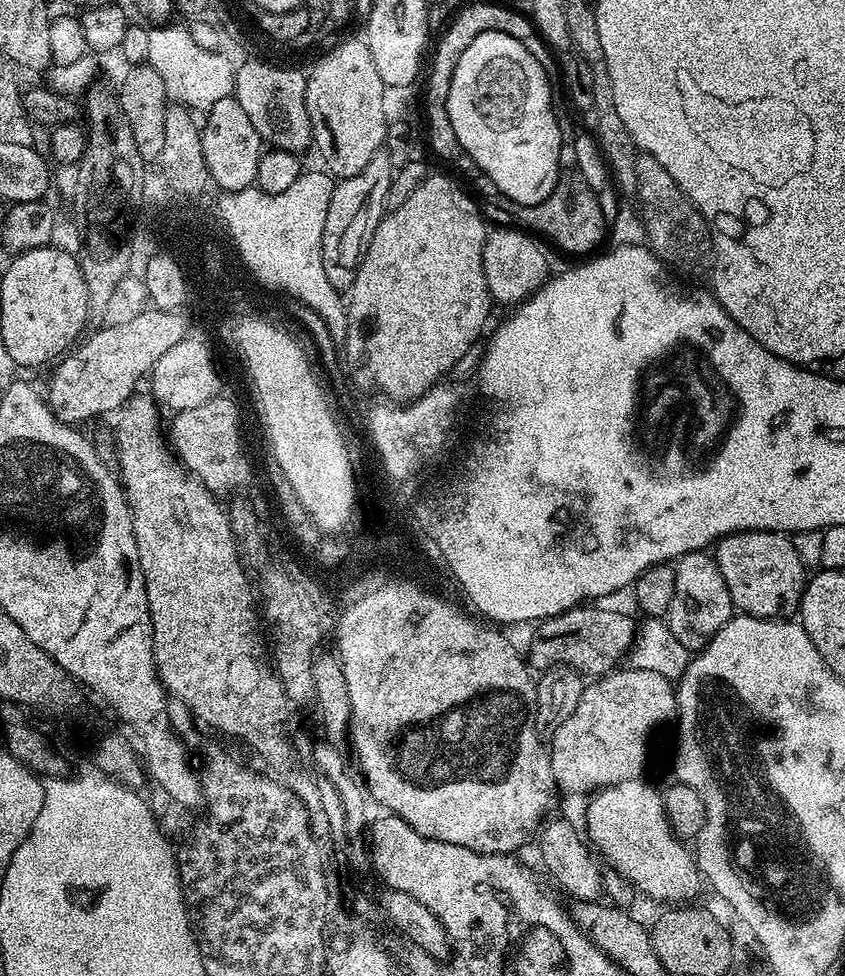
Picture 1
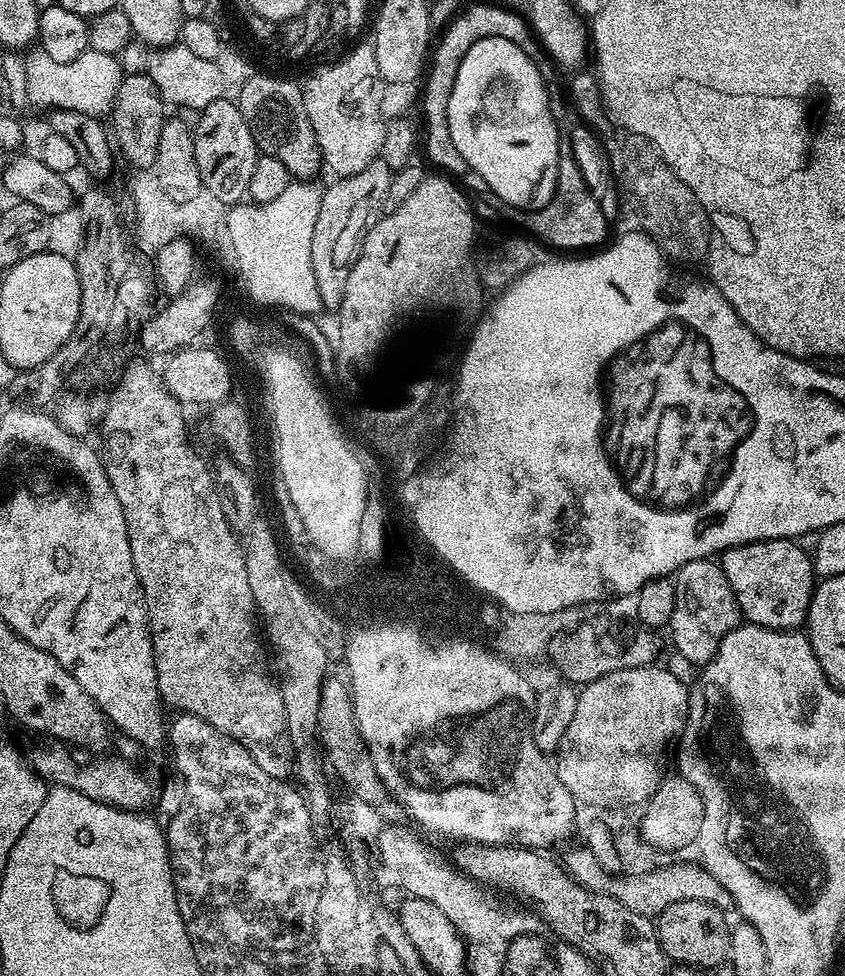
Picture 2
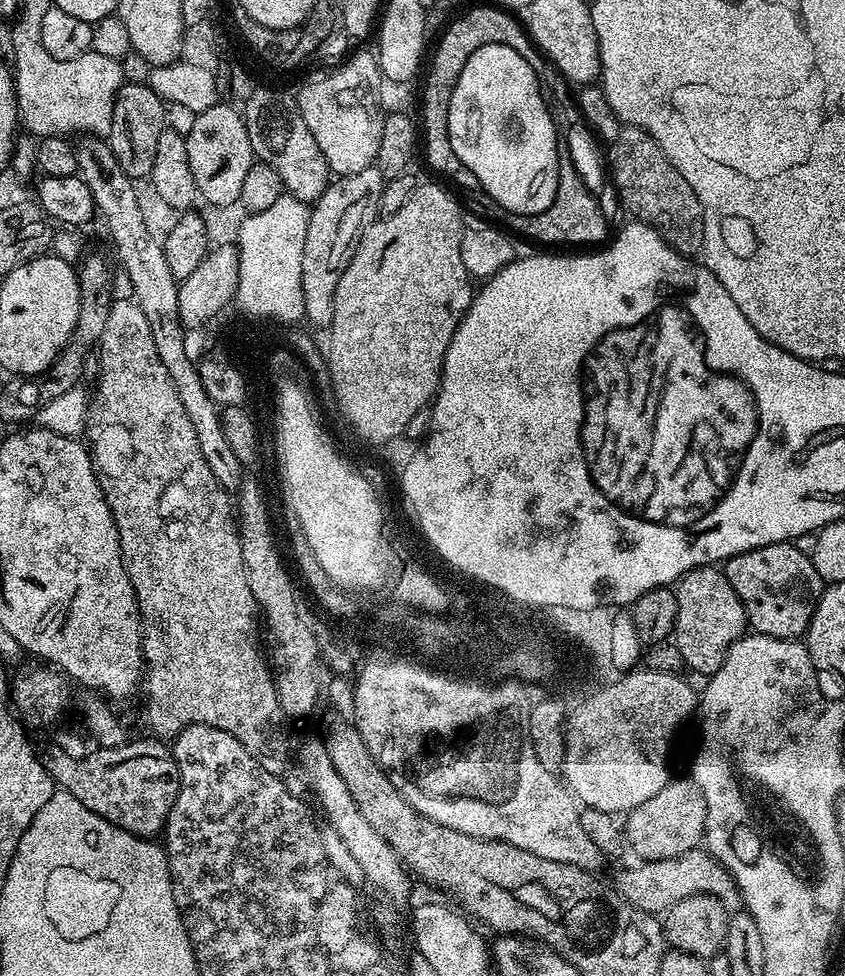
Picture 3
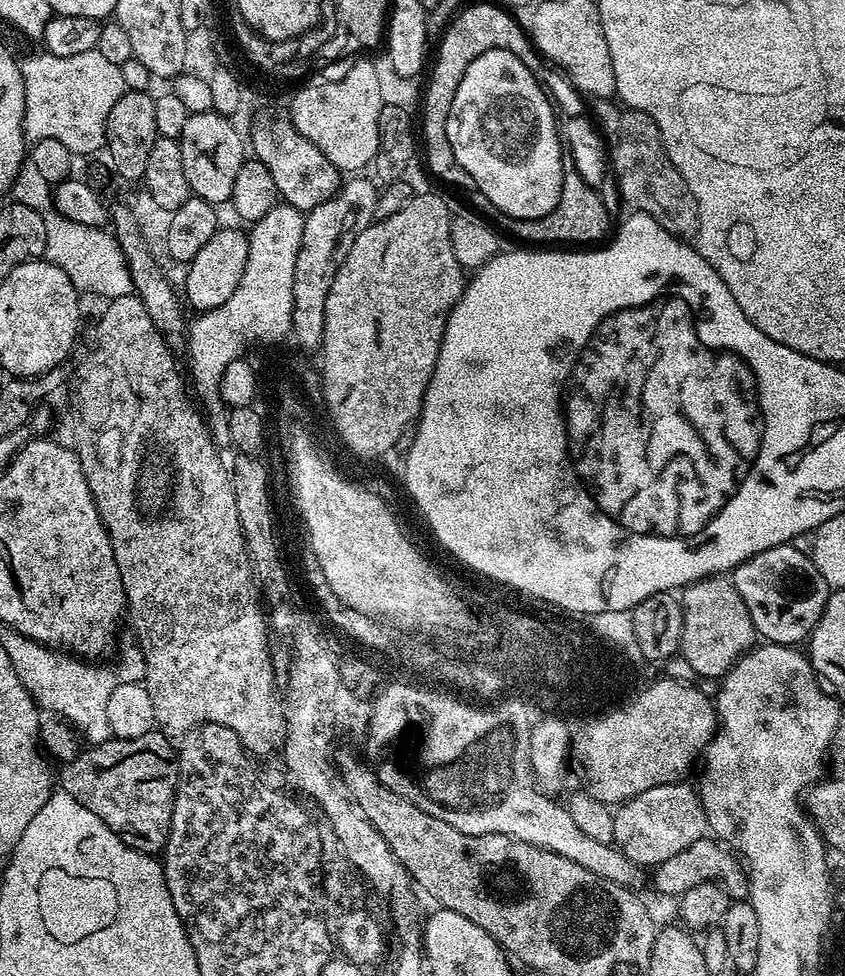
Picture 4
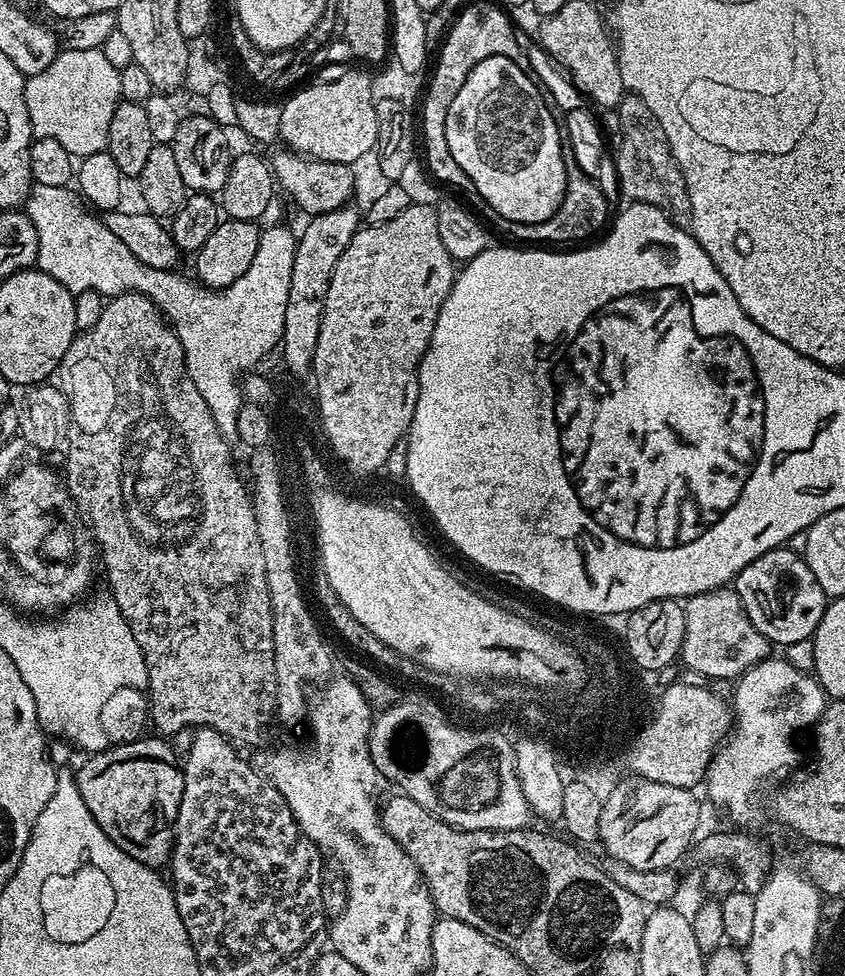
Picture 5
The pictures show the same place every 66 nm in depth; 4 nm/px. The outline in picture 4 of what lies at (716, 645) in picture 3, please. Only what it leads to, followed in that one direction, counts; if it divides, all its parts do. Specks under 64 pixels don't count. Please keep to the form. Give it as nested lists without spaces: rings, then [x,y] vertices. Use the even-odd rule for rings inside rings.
[[[721,574],[687,585],[678,599],[682,610],[679,655],[694,666],[700,678],[723,678],[746,653],[752,651],[758,640],[750,610],[746,610],[746,602],[742,602],[742,594],[738,594],[727,575]]]

